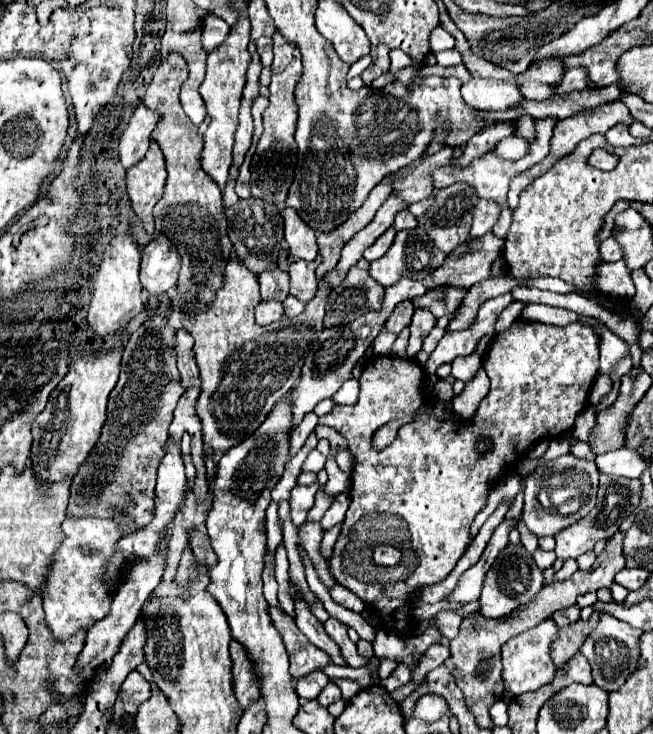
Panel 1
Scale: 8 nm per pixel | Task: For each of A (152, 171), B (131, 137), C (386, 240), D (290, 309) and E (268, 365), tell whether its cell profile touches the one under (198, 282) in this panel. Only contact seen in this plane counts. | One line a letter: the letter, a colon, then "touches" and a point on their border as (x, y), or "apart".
A: touches (164, 182)
B: touches (155, 112)
C: apart
D: apart
E: touches (221, 274)

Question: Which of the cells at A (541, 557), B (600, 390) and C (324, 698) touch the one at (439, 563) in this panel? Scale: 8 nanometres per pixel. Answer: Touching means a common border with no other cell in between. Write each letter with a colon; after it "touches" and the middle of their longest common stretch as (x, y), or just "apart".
A: apart
B: touches (591, 389)
C: apart

